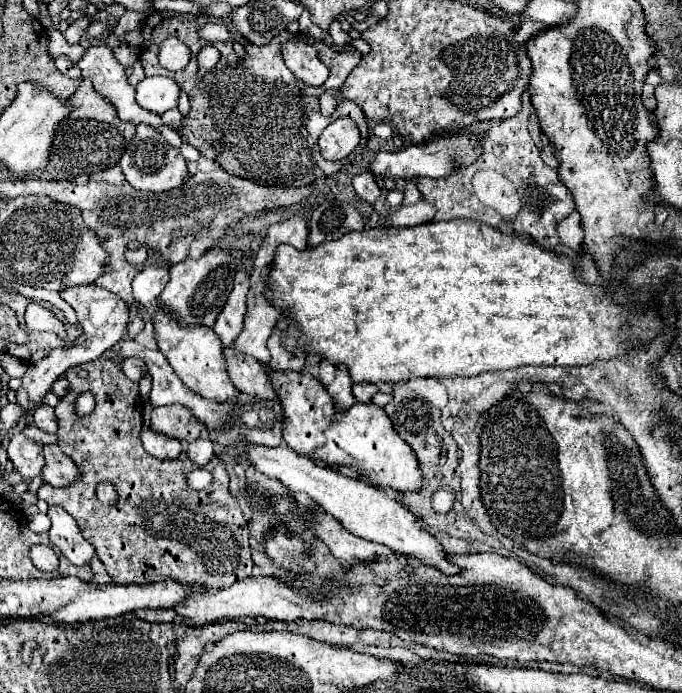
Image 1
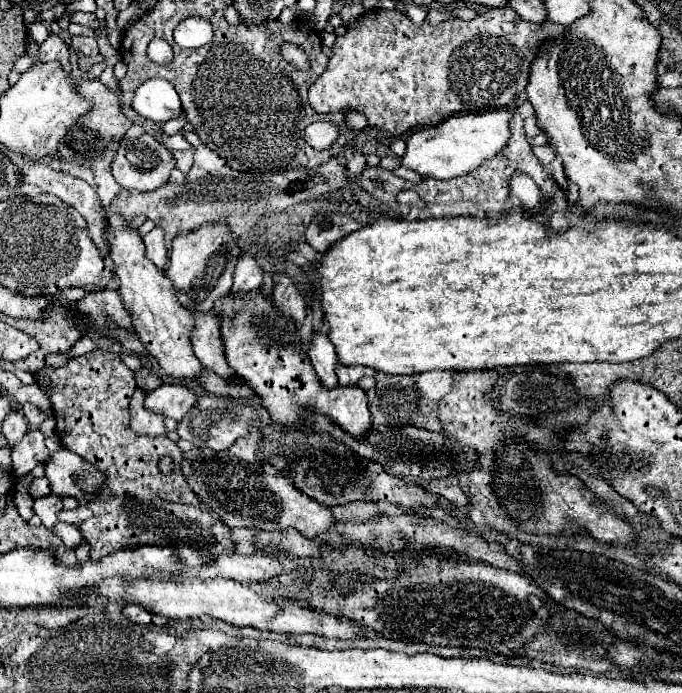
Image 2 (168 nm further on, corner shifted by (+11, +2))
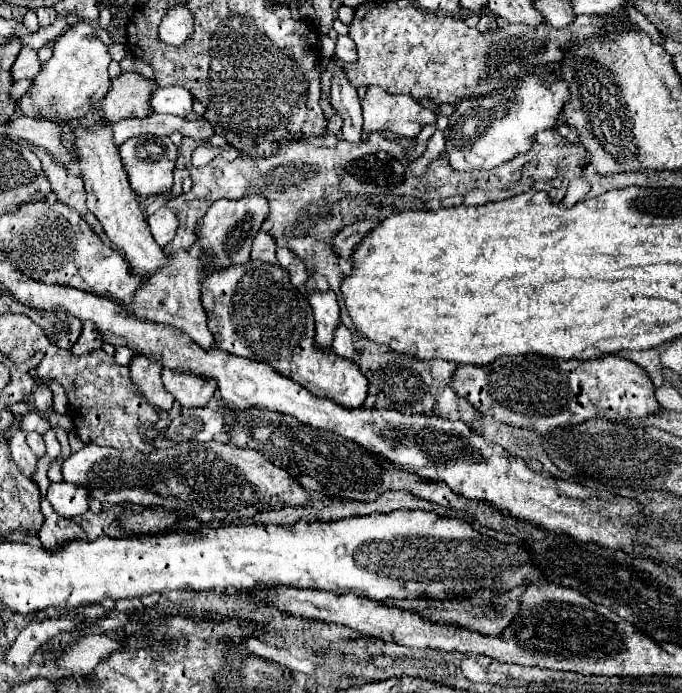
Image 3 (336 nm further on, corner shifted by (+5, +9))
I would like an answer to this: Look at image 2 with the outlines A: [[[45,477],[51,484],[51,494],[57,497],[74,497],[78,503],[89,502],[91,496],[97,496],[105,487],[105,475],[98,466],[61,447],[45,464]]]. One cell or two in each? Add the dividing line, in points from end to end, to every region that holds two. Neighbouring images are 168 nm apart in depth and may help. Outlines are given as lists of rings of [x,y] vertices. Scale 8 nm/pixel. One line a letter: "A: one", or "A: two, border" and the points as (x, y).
A: one

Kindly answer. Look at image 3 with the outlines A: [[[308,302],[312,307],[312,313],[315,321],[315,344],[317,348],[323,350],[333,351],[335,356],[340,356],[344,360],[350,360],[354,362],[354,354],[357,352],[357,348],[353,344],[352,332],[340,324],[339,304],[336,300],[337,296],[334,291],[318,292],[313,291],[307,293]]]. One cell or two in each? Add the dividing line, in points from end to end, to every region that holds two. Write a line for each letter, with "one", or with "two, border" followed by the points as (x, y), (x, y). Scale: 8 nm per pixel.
A: two, border (340, 324), (333, 331), (332, 349)

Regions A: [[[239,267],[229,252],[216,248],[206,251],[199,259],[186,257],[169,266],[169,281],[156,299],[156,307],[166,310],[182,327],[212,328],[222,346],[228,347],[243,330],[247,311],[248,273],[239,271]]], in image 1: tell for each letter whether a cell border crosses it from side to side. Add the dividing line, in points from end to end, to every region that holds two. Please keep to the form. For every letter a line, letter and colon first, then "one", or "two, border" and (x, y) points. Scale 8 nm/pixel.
A: two, border (239, 271), (233, 278), (232, 288), (222, 308), (216, 315), (211, 325), (212, 327)

